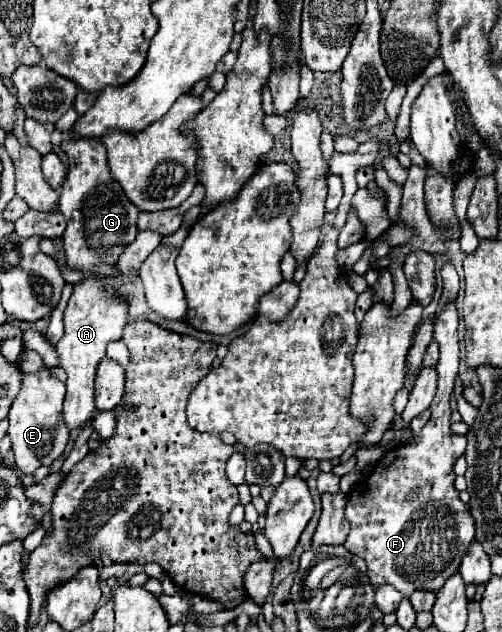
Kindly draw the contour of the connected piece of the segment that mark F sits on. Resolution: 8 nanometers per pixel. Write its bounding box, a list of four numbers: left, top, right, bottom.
[344,302,474,598]

